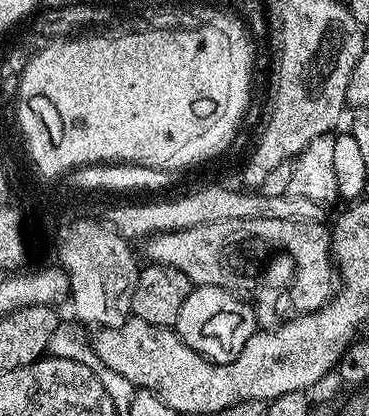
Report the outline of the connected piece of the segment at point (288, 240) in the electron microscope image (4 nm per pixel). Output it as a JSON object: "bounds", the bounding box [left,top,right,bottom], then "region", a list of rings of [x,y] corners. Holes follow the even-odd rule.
{"bounds":[146,217,341,315],"region":[[[254,217],[248,221],[231,224],[199,225],[195,229],[176,229],[168,233],[158,233],[146,242],[147,253],[157,265],[177,267],[185,271],[192,286],[216,285],[245,295],[243,283],[249,283],[251,275],[267,273],[267,286],[283,289],[277,295],[277,306],[287,308],[291,315],[318,313],[330,303],[341,289],[341,273],[331,262],[331,233],[328,226],[313,221],[282,221]],[[271,249],[289,249],[291,253],[281,253],[289,257],[273,257]],[[221,267],[241,281],[223,281]]]}

